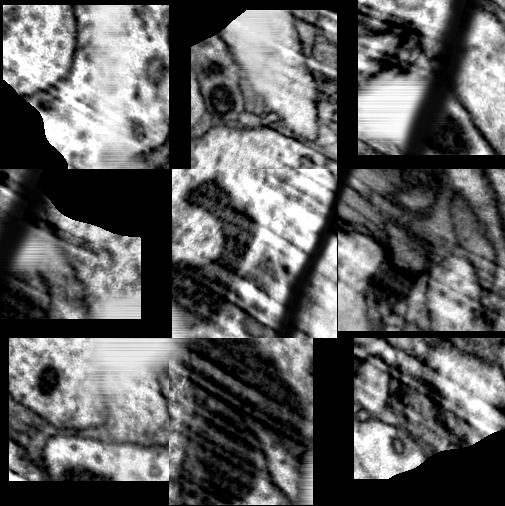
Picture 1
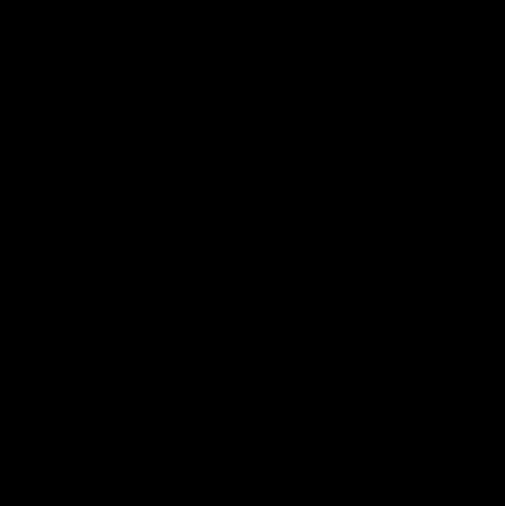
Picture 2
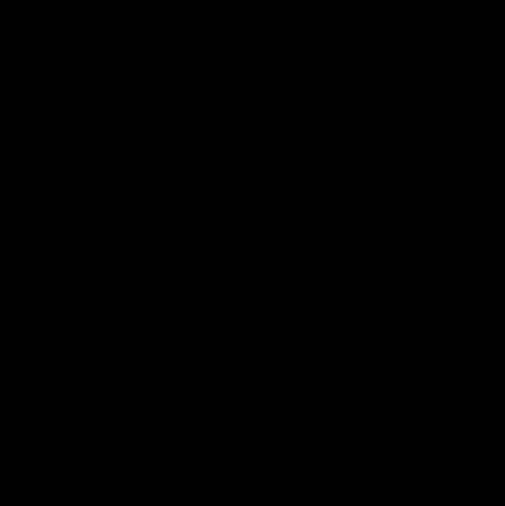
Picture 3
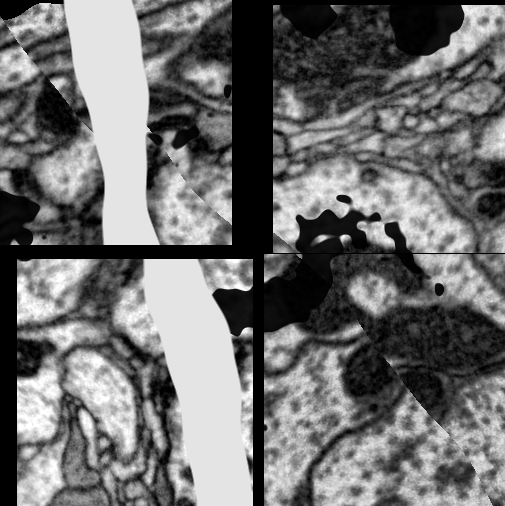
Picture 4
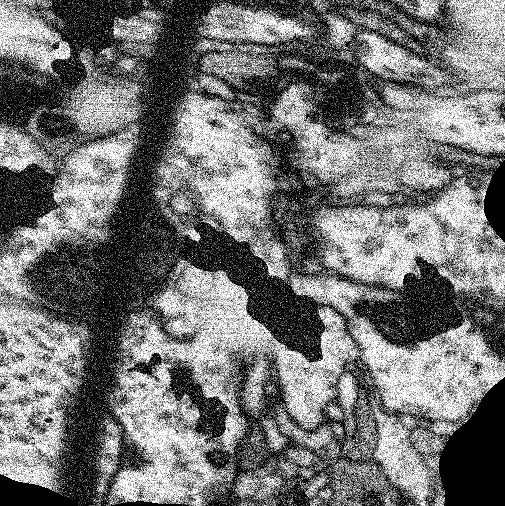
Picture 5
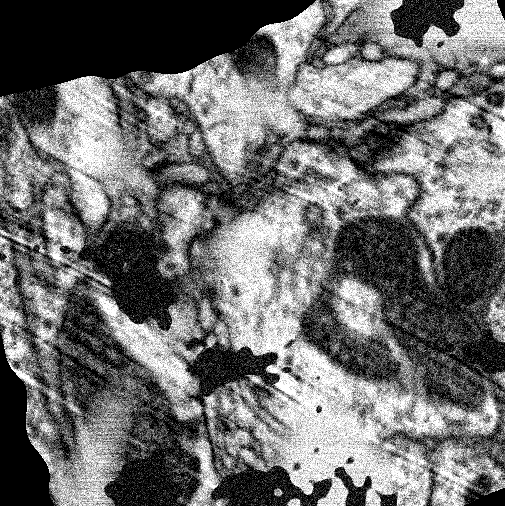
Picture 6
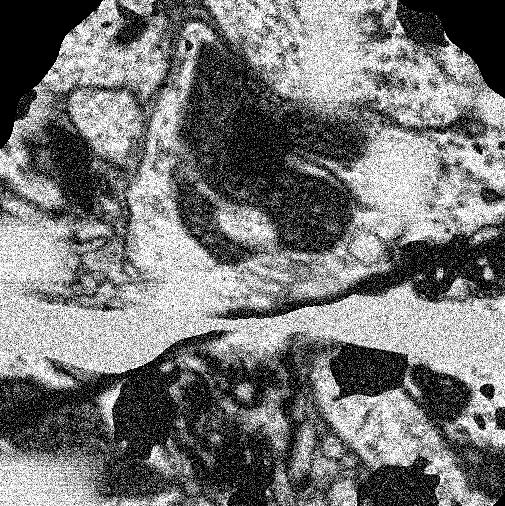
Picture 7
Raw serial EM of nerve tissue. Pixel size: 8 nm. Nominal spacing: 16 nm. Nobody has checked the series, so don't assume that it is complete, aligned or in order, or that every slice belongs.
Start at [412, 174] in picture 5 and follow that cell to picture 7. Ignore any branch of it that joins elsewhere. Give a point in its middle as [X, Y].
[346, 495]

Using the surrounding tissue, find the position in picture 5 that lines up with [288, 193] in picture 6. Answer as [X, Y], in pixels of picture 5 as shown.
[248, 227]

